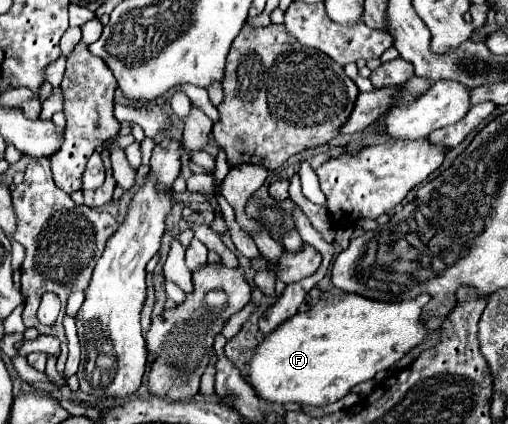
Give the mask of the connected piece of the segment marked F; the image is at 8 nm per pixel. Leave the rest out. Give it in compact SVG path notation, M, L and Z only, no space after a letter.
M342 293L336 297L320 299L318 305L308 311L300 311L282 325L278 325L264 341L256 347L250 367L248 367L248 383L254 393L276 405L298 403L306 407L324 407L338 399L342 399L354 385L370 381L378 371L390 369L398 359L402 359L412 347L420 345L426 327L422 323L422 307L430 301L430 297L420 295L414 301L406 303L380 303L370 301L366 297Z

